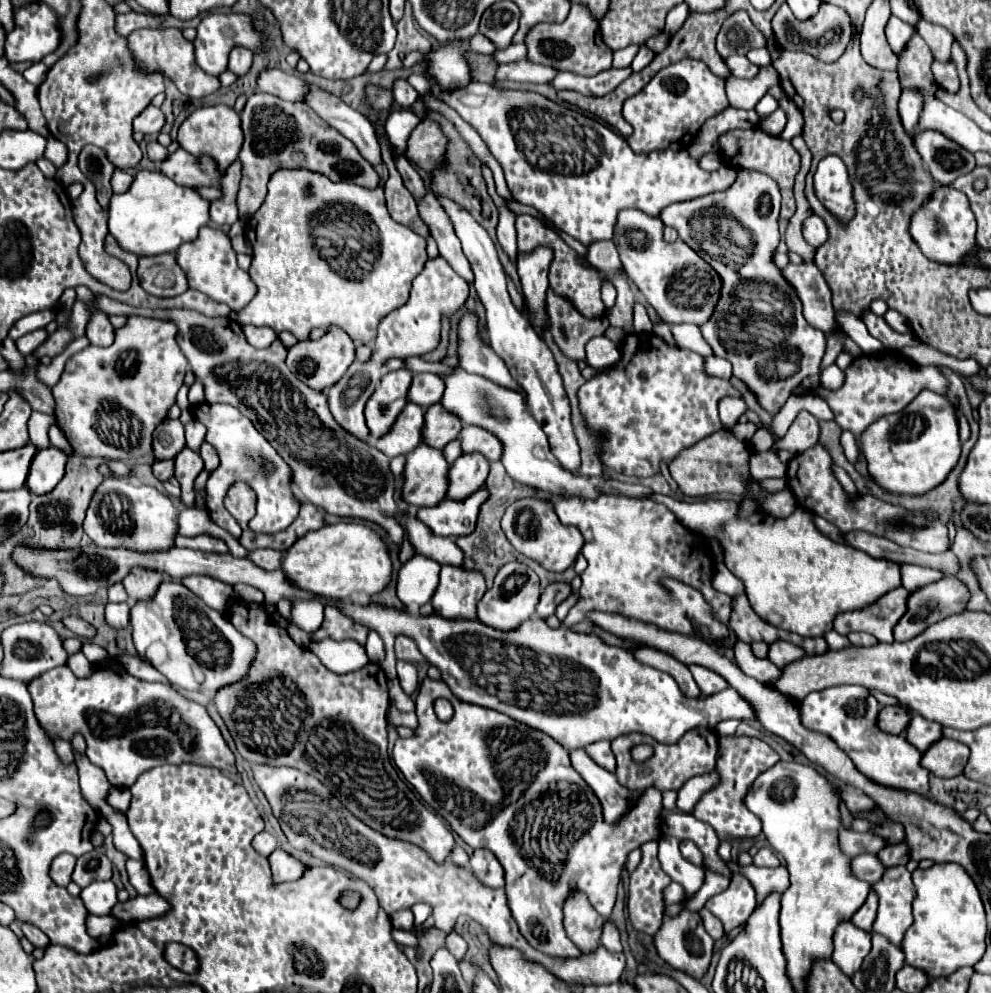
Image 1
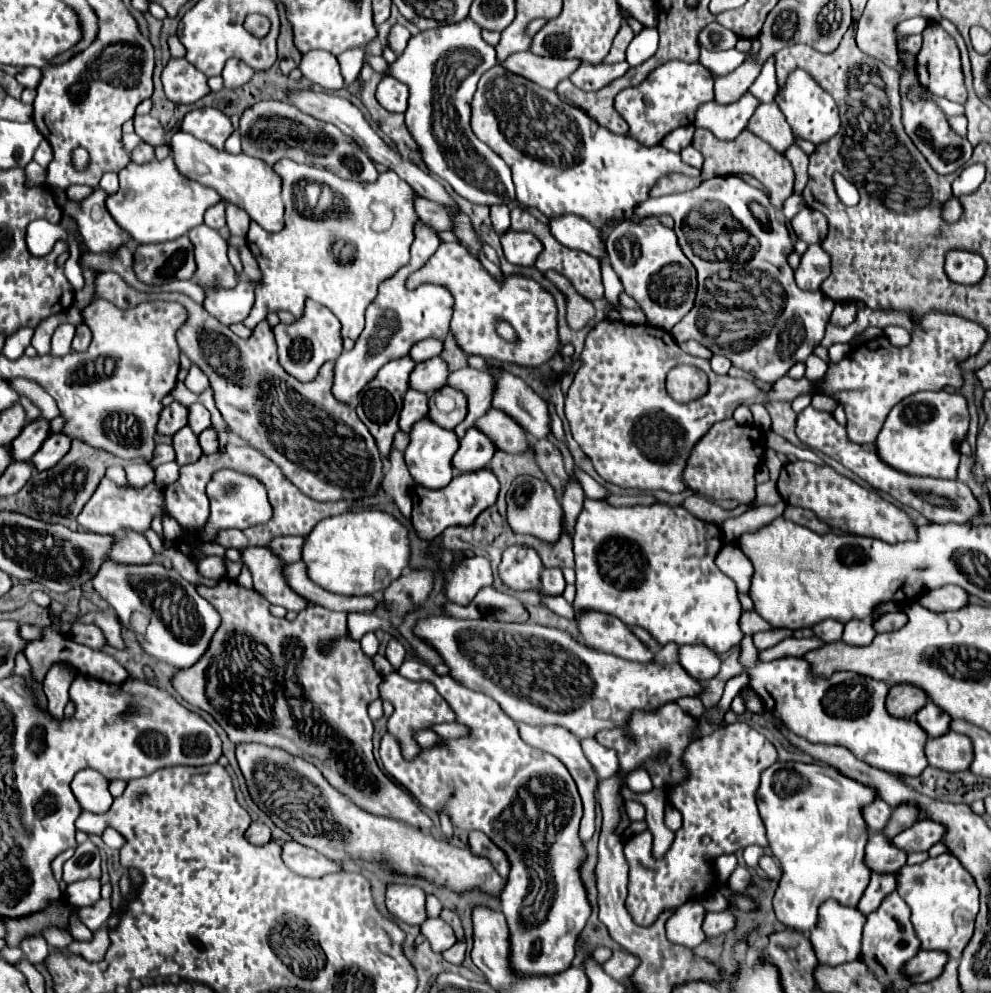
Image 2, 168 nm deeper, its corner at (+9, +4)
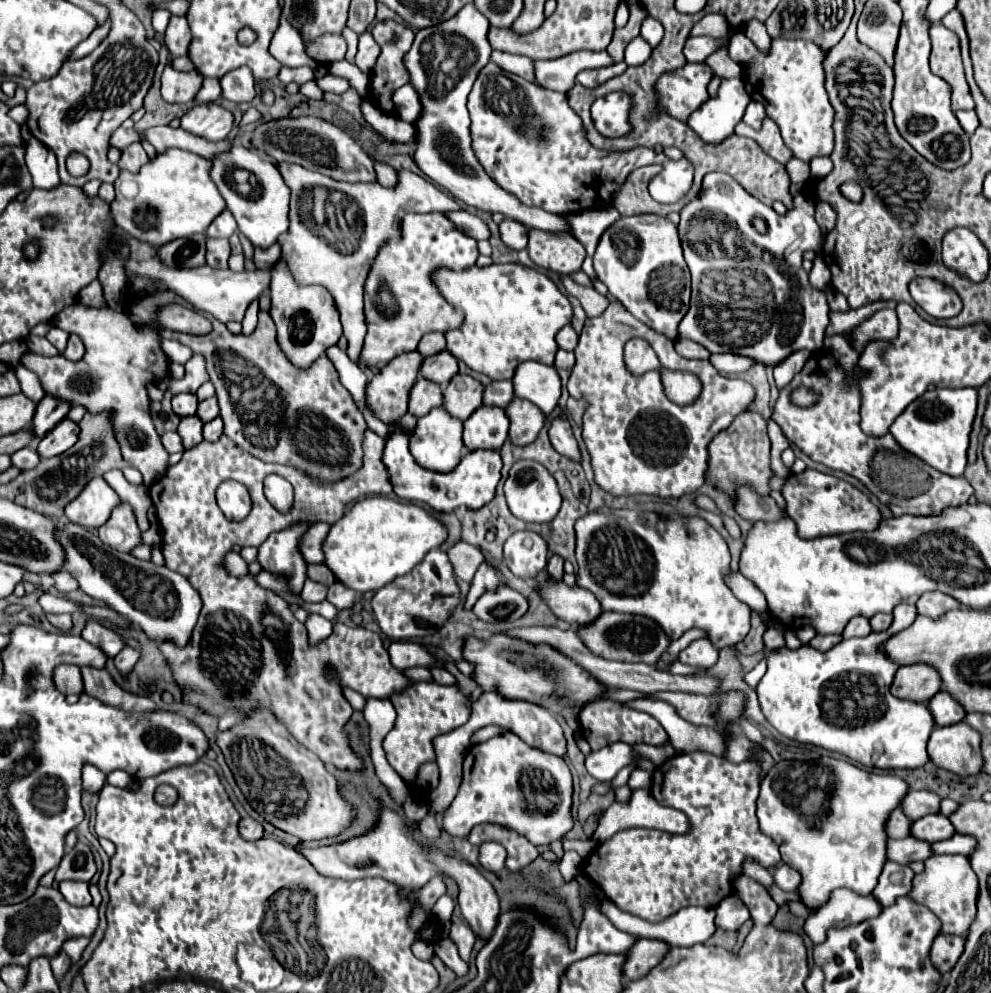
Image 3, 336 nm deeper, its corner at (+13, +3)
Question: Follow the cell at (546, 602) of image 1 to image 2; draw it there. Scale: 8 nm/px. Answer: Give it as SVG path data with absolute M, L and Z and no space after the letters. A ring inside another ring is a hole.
M544 569L540 575L540 593L546 597L562 595L566 583L560 569Z

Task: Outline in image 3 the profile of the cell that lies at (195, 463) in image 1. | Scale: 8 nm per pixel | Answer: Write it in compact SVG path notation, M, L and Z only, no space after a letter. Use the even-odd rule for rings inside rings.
M194 414L194 416L184 416L180 420L180 426L178 426L178 434L182 438L182 444L184 448L192 448L194 444L202 442L202 420Z

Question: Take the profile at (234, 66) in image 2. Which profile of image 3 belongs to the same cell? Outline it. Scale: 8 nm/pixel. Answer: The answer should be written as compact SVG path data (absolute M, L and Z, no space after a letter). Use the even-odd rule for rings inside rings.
M236 68L234 72L228 72L226 76L222 76L220 86L222 86L222 96L236 104L252 102L256 96L250 68Z

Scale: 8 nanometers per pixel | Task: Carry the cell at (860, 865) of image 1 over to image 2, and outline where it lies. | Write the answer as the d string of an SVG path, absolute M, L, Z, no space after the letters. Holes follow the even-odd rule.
M874 833L866 843L864 863L874 873L896 873L906 863L906 853L898 851L882 833Z

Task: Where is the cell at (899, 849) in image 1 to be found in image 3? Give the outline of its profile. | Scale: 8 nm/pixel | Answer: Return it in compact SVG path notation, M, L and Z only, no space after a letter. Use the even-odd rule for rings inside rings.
M928 814L920 820L914 822L914 828L912 828L912 836L914 838L922 838L926 842L940 842L940 840L946 840L954 834L954 826L952 822L948 820L948 816L944 814Z

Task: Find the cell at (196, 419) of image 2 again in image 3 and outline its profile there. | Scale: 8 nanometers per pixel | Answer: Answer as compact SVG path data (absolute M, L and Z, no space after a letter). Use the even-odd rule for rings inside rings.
M212 396L212 398L208 398L208 400L204 400L204 402L200 402L198 404L198 416L200 416L200 420L202 422L210 422L212 418L216 418L218 416L218 402L216 402L216 396Z

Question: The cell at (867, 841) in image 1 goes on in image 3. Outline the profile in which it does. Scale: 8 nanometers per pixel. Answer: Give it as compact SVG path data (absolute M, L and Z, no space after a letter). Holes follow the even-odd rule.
M912 790L910 794L906 794L906 800L902 802L902 810L912 820L918 820L926 814L940 810L940 796L936 792L928 792L928 790L920 790L920 792Z

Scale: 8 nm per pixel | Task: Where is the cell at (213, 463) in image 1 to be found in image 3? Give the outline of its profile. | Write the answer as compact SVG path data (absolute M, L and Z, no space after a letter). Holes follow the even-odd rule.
M216 416L214 420L210 420L210 422L206 422L204 424L204 438L206 440L210 440L210 442L216 442L220 436L222 436L222 418L220 416Z

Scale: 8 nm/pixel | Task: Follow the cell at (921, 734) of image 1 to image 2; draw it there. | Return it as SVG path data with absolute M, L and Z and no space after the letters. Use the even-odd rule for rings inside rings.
M926 703L914 715L914 721L928 733L928 737L938 737L948 733L948 725L950 725L950 717L942 715L942 711L938 711L938 707L934 707L932 703Z

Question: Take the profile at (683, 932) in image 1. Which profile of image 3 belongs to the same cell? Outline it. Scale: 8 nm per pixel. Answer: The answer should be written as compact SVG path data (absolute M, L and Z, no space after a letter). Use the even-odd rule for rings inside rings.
M604 900L600 904L600 910L604 912L604 916L620 930L624 932L632 932L634 936L640 936L640 938L656 938L656 940L664 940L672 946L694 946L694 944L704 944L714 932L716 932L716 924L714 924L714 918L716 918L716 910L712 908L702 908L696 906L688 906L682 908L682 912L670 916L670 920L664 920L662 924L646 924L646 920L634 916L634 914L628 914L620 908L616 908L614 902L610 900Z

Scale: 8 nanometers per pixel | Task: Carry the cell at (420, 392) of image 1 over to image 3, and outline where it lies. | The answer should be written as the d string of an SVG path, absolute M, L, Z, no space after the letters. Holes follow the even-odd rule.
M442 350L424 360L420 374L428 380L434 380L436 384L446 384L458 374L458 360L448 350Z

